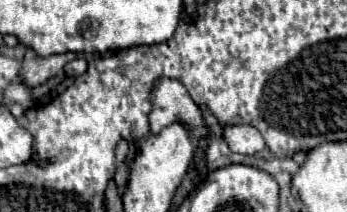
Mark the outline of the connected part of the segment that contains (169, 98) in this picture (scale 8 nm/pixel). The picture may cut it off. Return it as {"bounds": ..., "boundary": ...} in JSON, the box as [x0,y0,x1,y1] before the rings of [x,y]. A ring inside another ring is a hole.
{"bounds":[149,79,209,139],"boundary":[[[159,79],[153,89],[153,111],[149,115],[151,133],[157,135],[163,127],[179,121],[197,139],[209,137],[209,127],[201,107],[189,97],[185,85],[175,79]]]}

